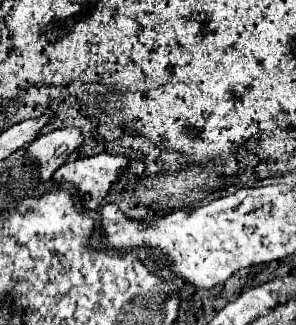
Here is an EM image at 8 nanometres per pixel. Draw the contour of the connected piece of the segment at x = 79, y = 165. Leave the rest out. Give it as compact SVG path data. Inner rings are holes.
M100 153L88 159L68 161L54 173L54 181L72 183L78 187L78 193L84 201L84 207L94 211L98 209L108 191L118 183L120 175L130 167L130 159L124 155Z

